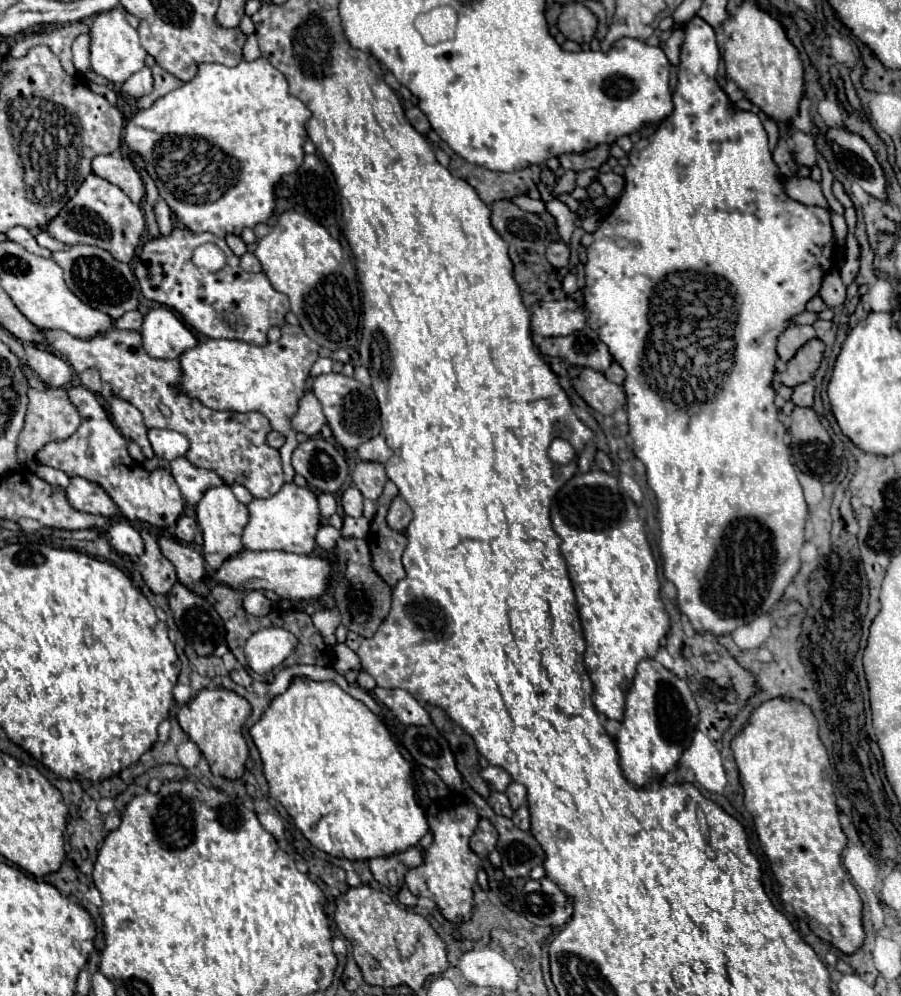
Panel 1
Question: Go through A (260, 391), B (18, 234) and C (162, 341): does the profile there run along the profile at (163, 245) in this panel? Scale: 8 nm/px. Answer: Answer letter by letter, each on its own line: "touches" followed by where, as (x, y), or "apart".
A: touches (234, 339)
B: apart
C: touches (180, 319)

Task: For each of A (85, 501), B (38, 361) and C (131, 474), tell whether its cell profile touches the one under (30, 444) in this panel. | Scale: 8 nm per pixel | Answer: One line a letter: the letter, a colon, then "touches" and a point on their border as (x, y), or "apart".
A: apart
B: touches (55, 387)
C: touches (73, 432)

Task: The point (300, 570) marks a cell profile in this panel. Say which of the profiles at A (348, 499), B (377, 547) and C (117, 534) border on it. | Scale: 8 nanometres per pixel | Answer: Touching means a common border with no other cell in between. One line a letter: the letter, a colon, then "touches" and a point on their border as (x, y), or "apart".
A: apart
B: apart
C: apart

